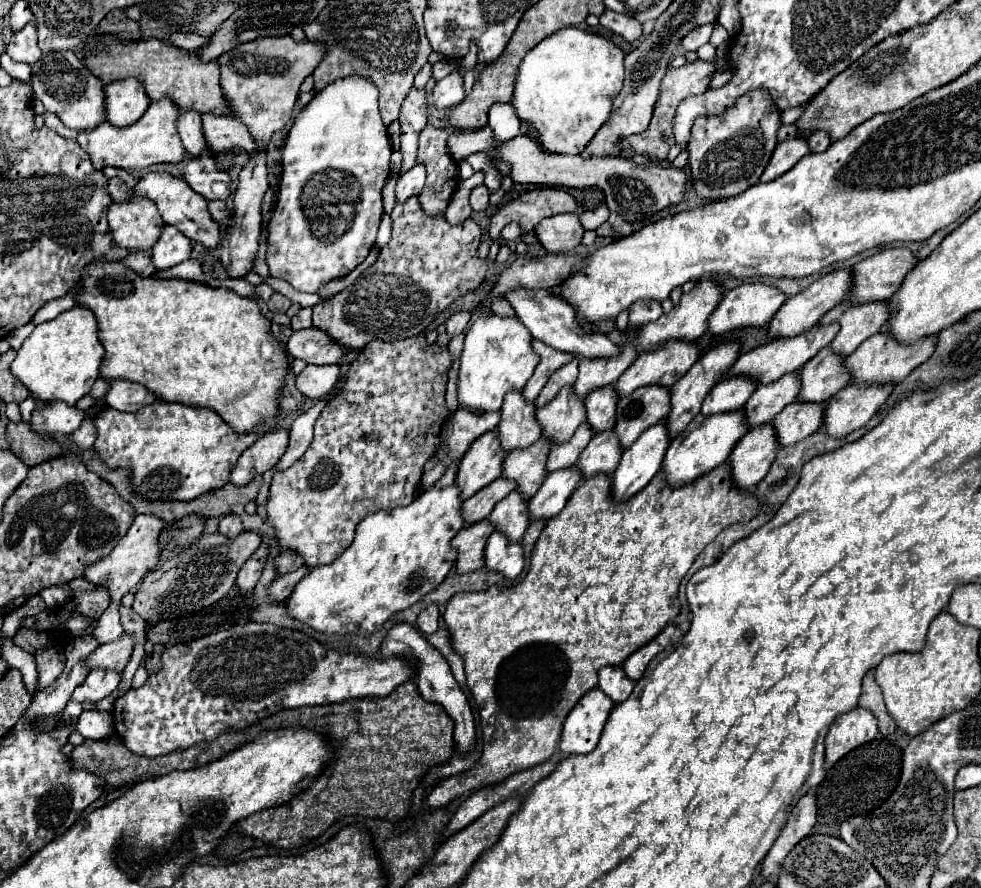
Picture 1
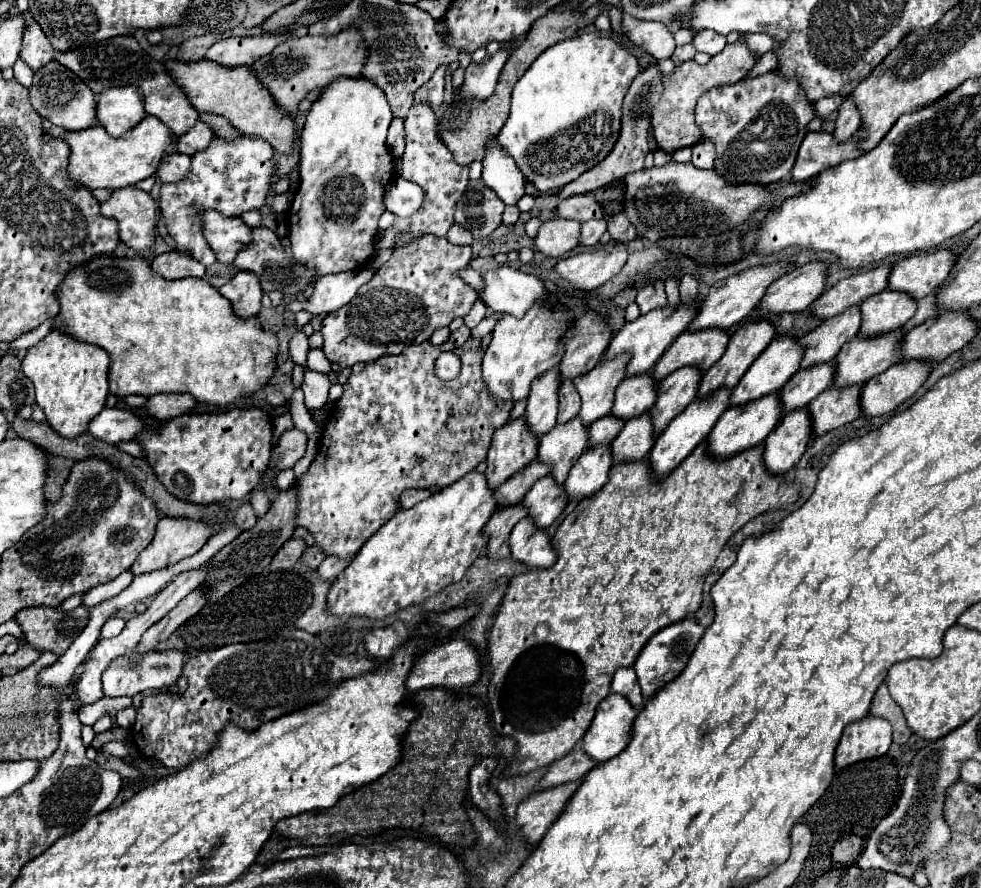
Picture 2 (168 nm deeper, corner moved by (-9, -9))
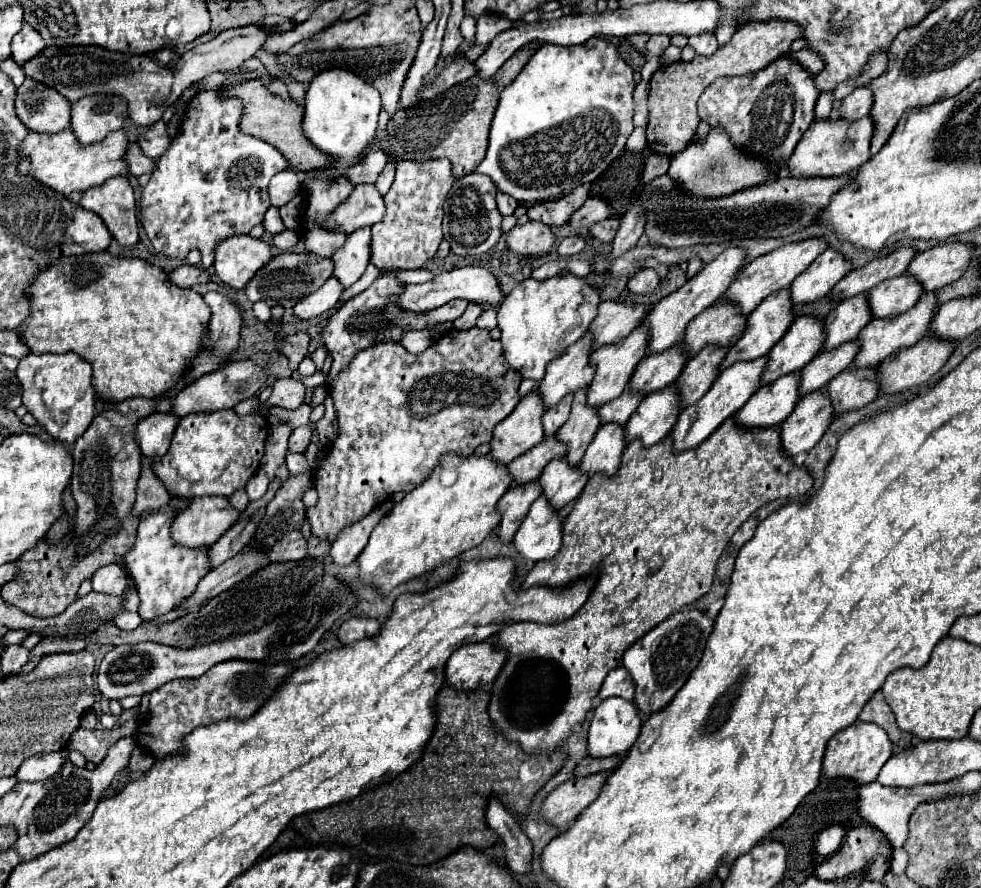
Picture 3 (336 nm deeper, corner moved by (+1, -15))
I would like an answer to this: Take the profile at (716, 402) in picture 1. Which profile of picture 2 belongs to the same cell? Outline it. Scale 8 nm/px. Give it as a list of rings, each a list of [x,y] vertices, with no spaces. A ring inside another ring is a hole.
[[[777,337],[771,345],[755,359],[755,363],[747,369],[733,393],[731,407],[745,405],[749,401],[761,399],[769,393],[777,393],[789,377],[797,373],[797,361],[801,361],[801,353],[797,353],[797,339],[793,337]]]

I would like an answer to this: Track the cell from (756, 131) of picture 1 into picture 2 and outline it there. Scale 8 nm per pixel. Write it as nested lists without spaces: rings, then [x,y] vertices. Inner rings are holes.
[[[775,73],[741,79],[733,87],[713,87],[697,101],[697,127],[715,145],[715,171],[727,183],[771,185],[791,173],[805,127],[813,119],[813,105],[801,97],[795,81],[781,81]]]

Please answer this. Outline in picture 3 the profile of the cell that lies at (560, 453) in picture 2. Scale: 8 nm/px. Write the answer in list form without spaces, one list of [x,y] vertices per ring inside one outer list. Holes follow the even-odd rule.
[[[587,387],[575,391],[571,417],[569,421],[557,431],[559,441],[567,443],[567,459],[569,463],[579,463],[591,445],[597,429],[601,427],[601,417],[597,407],[589,407],[587,403]]]

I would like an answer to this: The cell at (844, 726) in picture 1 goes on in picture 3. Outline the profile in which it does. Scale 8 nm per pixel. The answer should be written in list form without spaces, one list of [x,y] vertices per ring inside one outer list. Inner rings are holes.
[[[855,721],[853,725],[839,731],[829,741],[825,757],[823,757],[823,773],[831,779],[845,777],[845,779],[853,779],[859,785],[865,785],[877,779],[881,767],[887,763],[891,753],[893,753],[893,743],[879,725]]]

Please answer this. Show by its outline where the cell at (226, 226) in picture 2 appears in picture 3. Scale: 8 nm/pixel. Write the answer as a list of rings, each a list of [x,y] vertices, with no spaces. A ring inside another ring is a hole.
[[[235,235],[217,247],[215,273],[225,285],[243,289],[273,257],[275,255],[265,241],[253,239],[249,235]]]

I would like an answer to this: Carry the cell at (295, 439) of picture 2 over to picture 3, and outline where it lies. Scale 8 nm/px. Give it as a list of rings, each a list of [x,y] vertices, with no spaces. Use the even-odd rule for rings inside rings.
[[[309,425],[293,429],[293,433],[289,437],[289,449],[297,451],[297,453],[303,453],[303,449],[311,443],[311,437],[313,437],[313,429]]]

